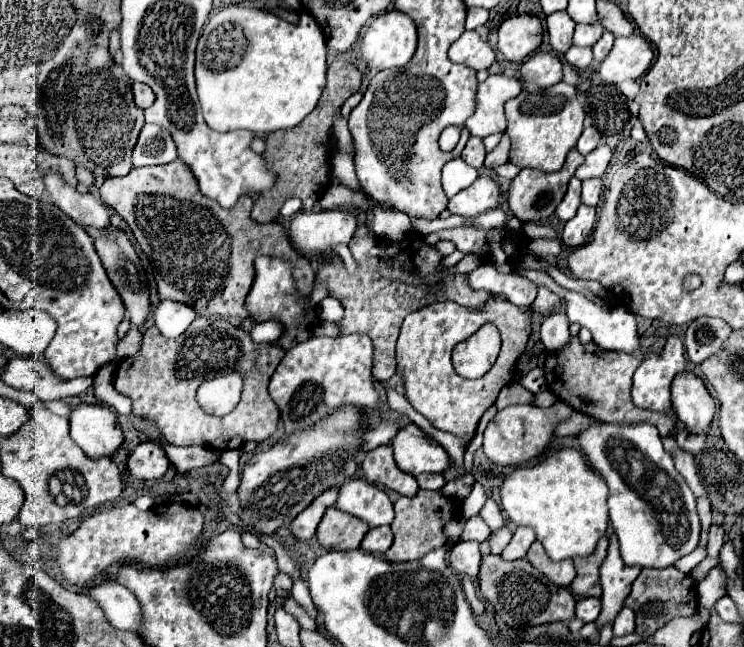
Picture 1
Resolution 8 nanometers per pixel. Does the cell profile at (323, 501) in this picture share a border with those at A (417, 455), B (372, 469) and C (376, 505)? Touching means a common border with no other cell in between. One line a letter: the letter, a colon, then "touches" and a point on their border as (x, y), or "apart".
A: apart
B: apart
C: touches (337, 497)

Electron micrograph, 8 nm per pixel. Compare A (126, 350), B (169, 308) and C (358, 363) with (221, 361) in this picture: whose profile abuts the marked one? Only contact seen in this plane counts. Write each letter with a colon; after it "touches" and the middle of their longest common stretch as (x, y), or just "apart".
A: touches (136, 352)
B: touches (177, 335)
C: touches (269, 383)

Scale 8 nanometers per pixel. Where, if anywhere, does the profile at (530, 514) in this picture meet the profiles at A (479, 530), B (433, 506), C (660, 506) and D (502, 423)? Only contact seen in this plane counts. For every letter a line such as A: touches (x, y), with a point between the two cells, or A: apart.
A: apart
B: apart
C: touches (601, 478)
D: touches (525, 463)

